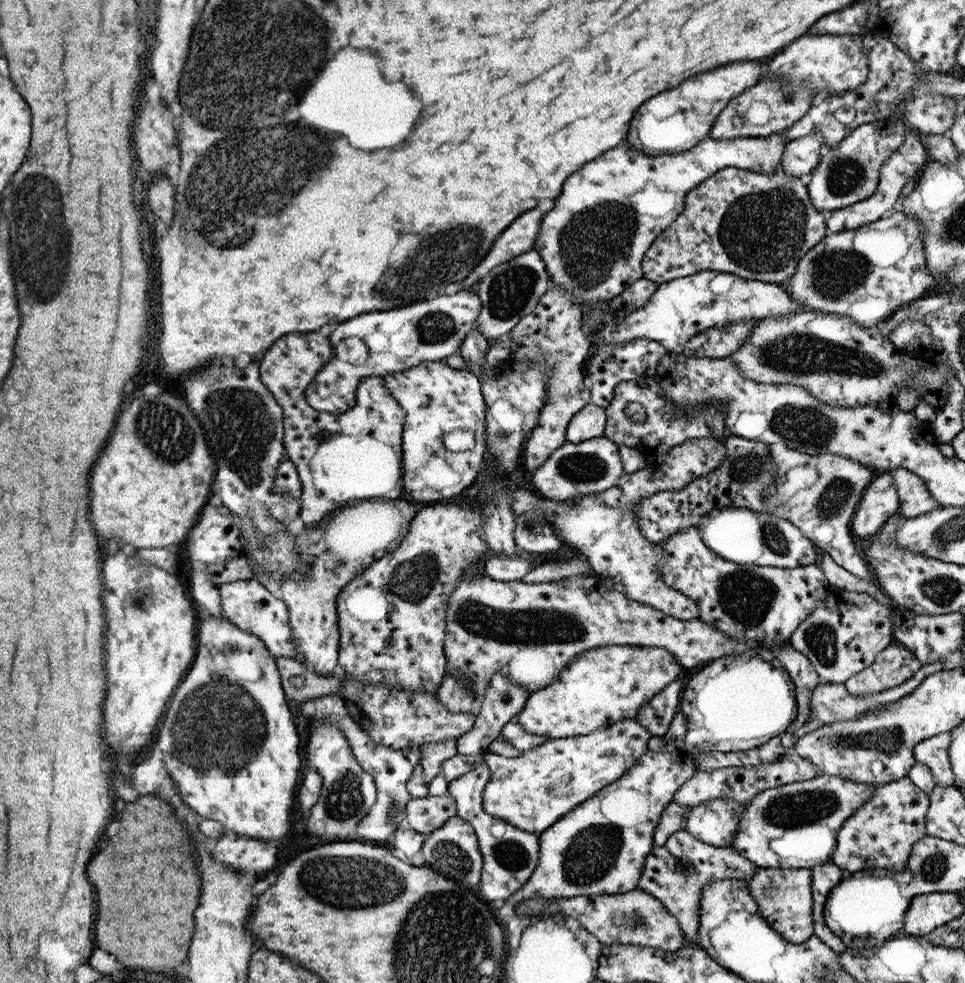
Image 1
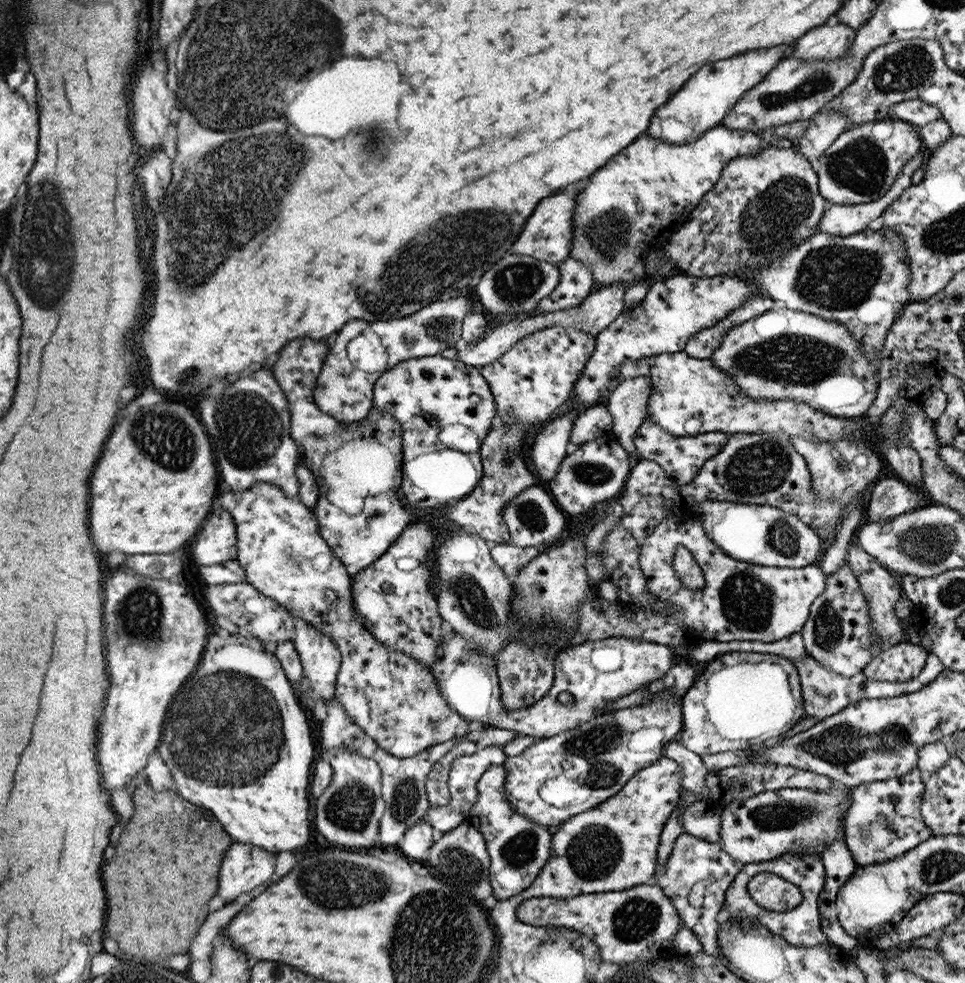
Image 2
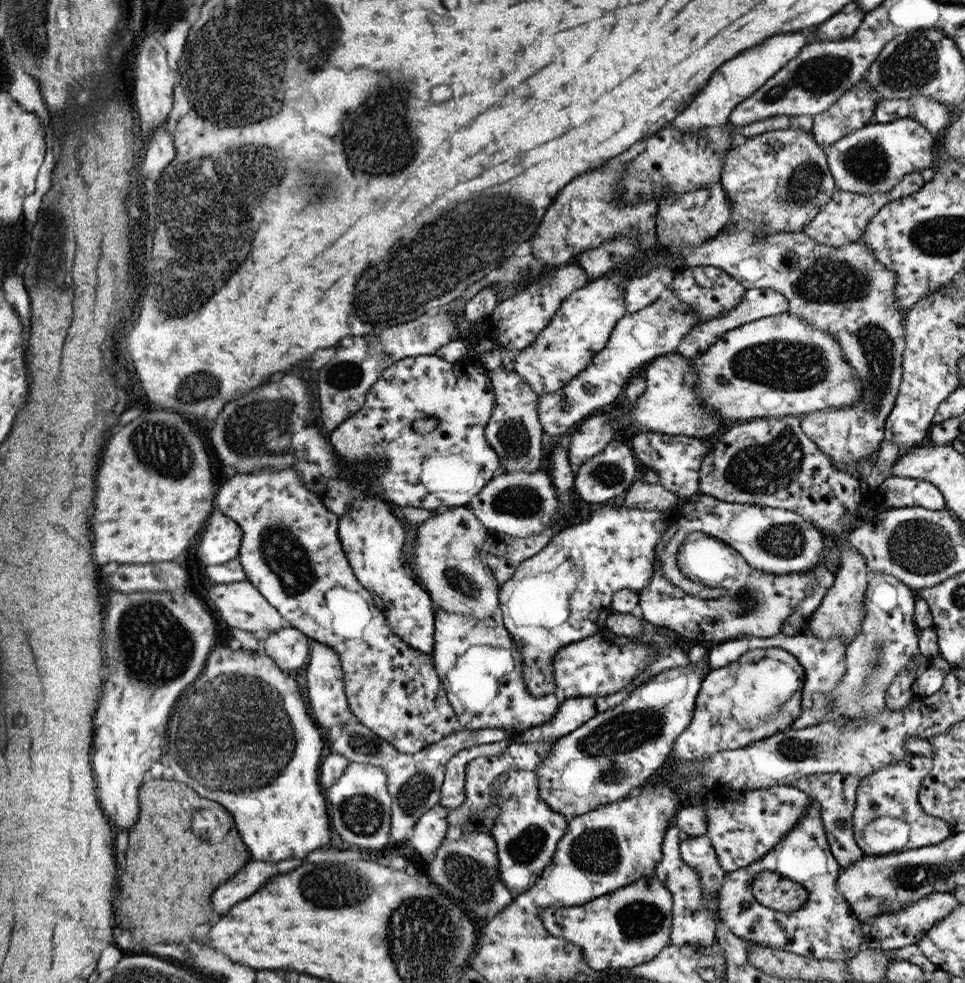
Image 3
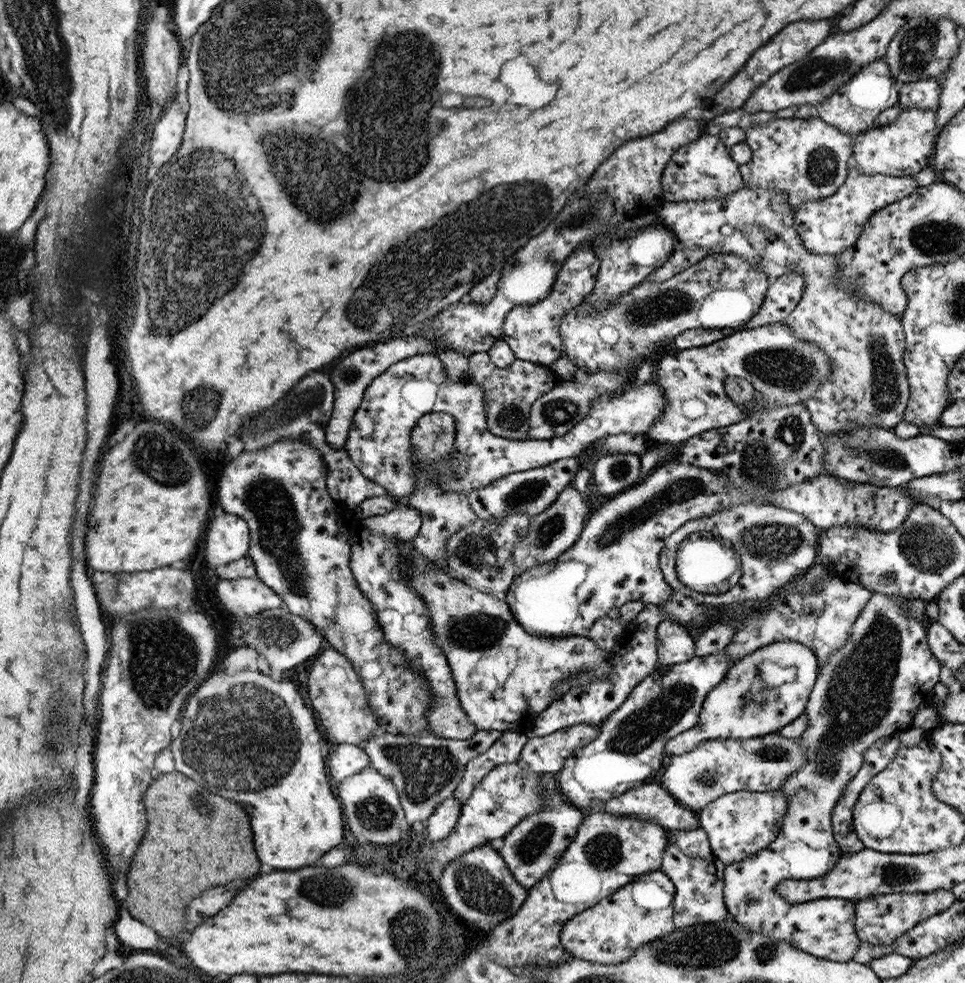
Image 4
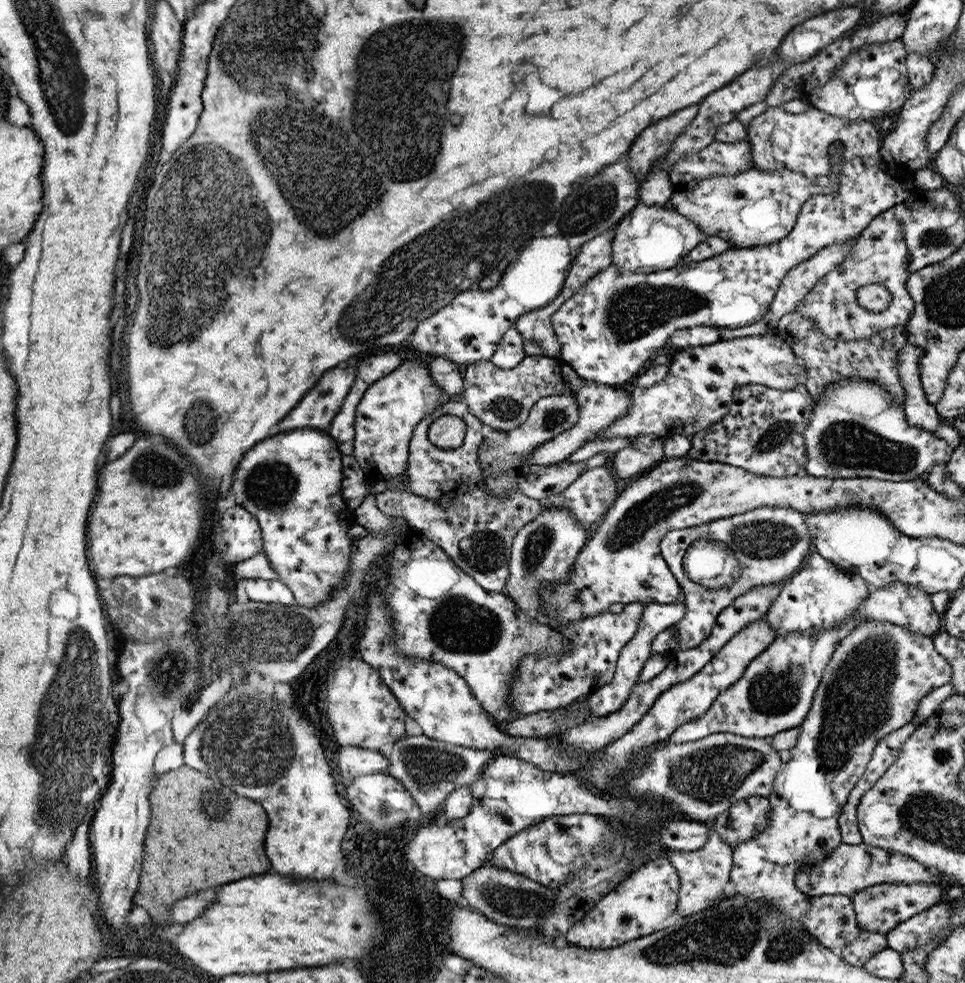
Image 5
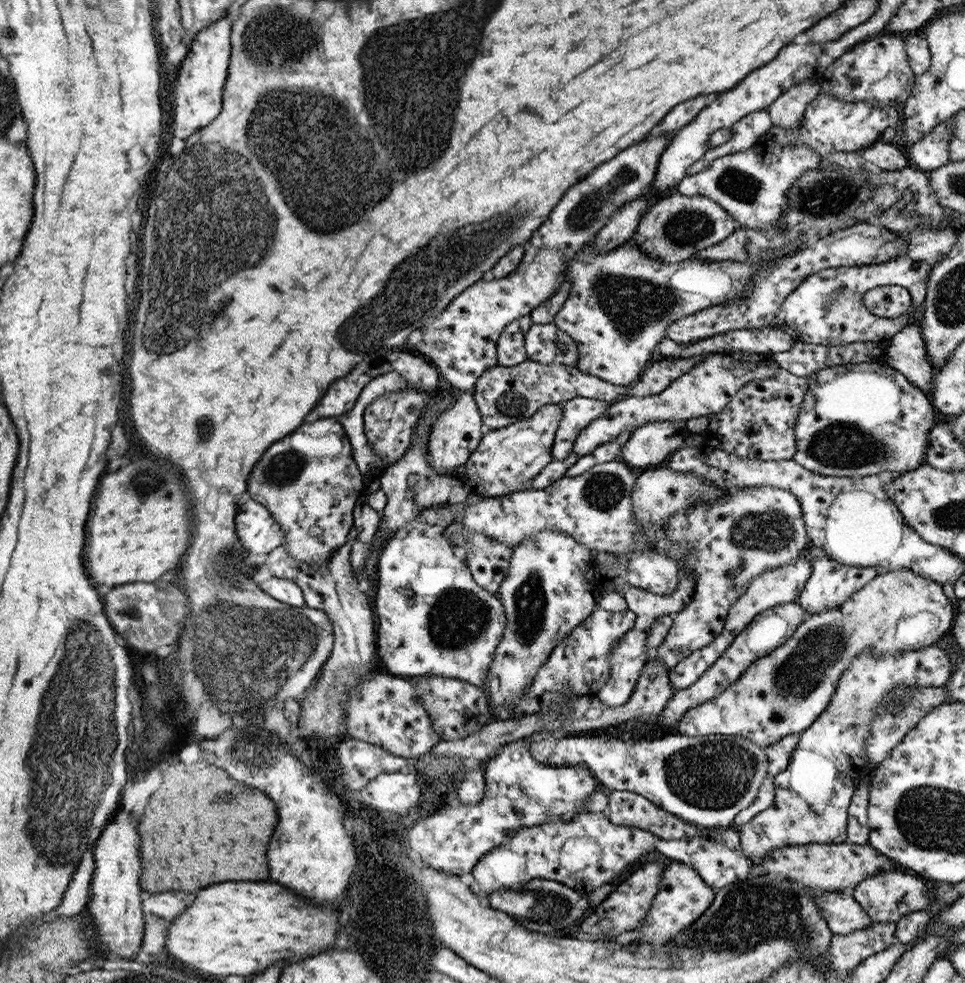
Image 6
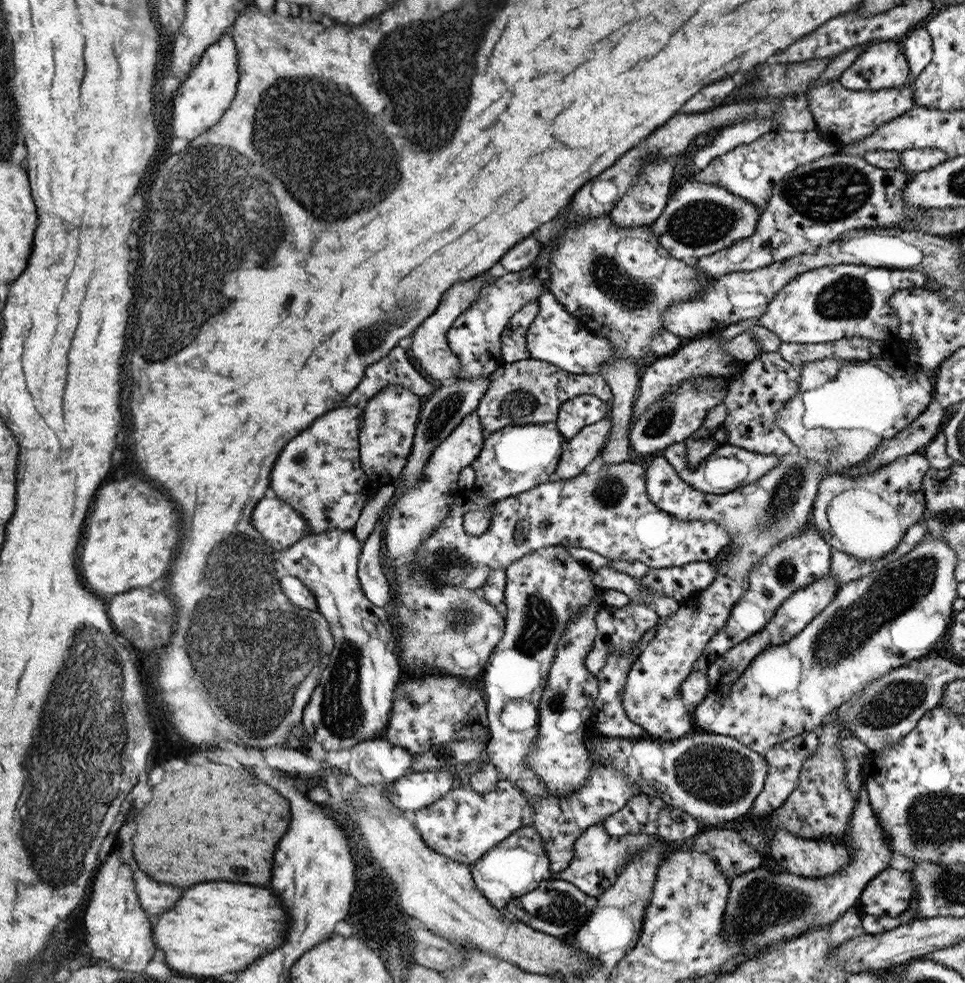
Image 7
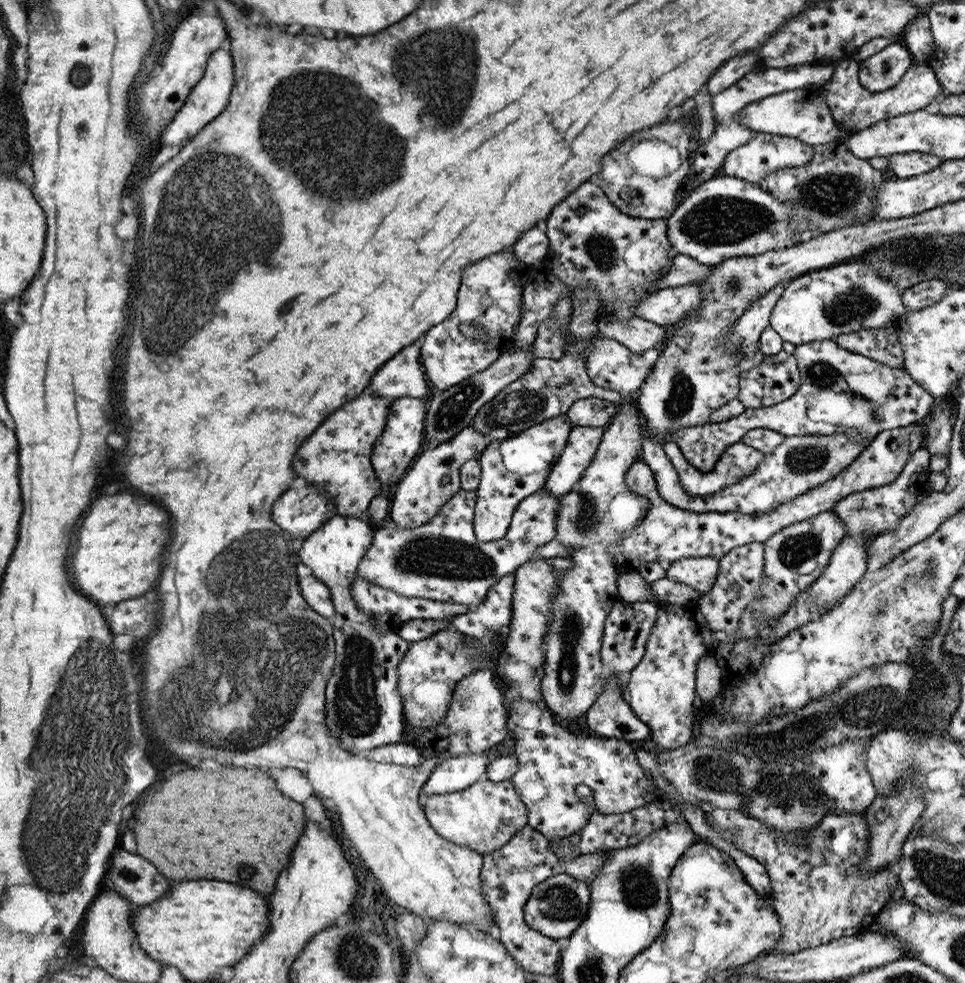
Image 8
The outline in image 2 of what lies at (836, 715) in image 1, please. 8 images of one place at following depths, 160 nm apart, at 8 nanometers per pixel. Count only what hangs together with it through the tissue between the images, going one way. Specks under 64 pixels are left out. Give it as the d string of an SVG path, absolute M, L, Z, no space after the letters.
M930 652L924 668L922 668L916 678L897 683L874 680L870 686L868 686L865 675L858 674L848 677L836 674L828 670L825 666L822 666L809 654L805 654L803 658L794 662L794 665L799 672L798 680L801 685L799 698L801 699L801 705L805 707L805 714L801 720L798 721L797 725L794 725L792 729L784 734L786 737L804 732L812 728L816 723L822 722L822 720L829 718L833 714L845 710L848 705L854 704L862 699L892 698L916 692L927 684L930 684L938 674L946 669L942 661L934 653Z

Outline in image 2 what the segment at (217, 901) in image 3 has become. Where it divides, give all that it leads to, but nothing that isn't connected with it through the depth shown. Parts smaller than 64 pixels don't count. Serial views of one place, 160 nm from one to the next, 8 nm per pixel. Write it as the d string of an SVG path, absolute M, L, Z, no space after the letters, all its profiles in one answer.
M234 840L220 870L218 893L227 903L266 884L276 866L276 853Z

